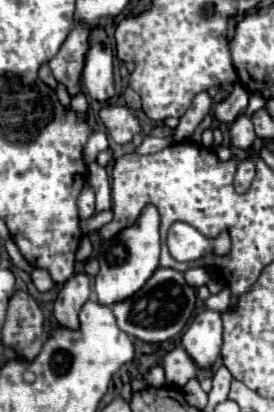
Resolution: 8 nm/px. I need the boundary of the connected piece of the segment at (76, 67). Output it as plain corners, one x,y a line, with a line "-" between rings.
75,22
61,50
49,62
55,80
65,84
71,98
81,92
81,70
85,66
85,54
89,50
89,26
91,24

